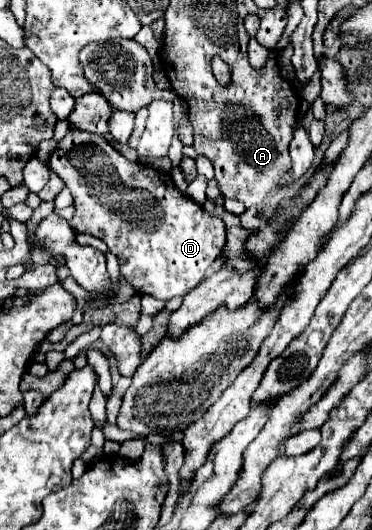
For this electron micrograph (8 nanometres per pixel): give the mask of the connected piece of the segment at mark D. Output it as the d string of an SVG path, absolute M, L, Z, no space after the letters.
M69 129L69 133L63 139L63 145L65 141L71 141L71 147L67 151L59 147L51 155L47 167L53 169L63 179L63 183L69 187L75 199L75 217L71 221L73 231L91 233L93 237L105 241L109 251L117 255L121 273L141 295L151 295L157 299L173 299L177 295L181 297L187 295L197 283L201 283L205 271L219 257L225 245L223 221L219 217L211 217L207 211L203 211L201 205L183 195L173 185L169 173L161 173L157 169L141 167L139 163L127 161L101 135Z

